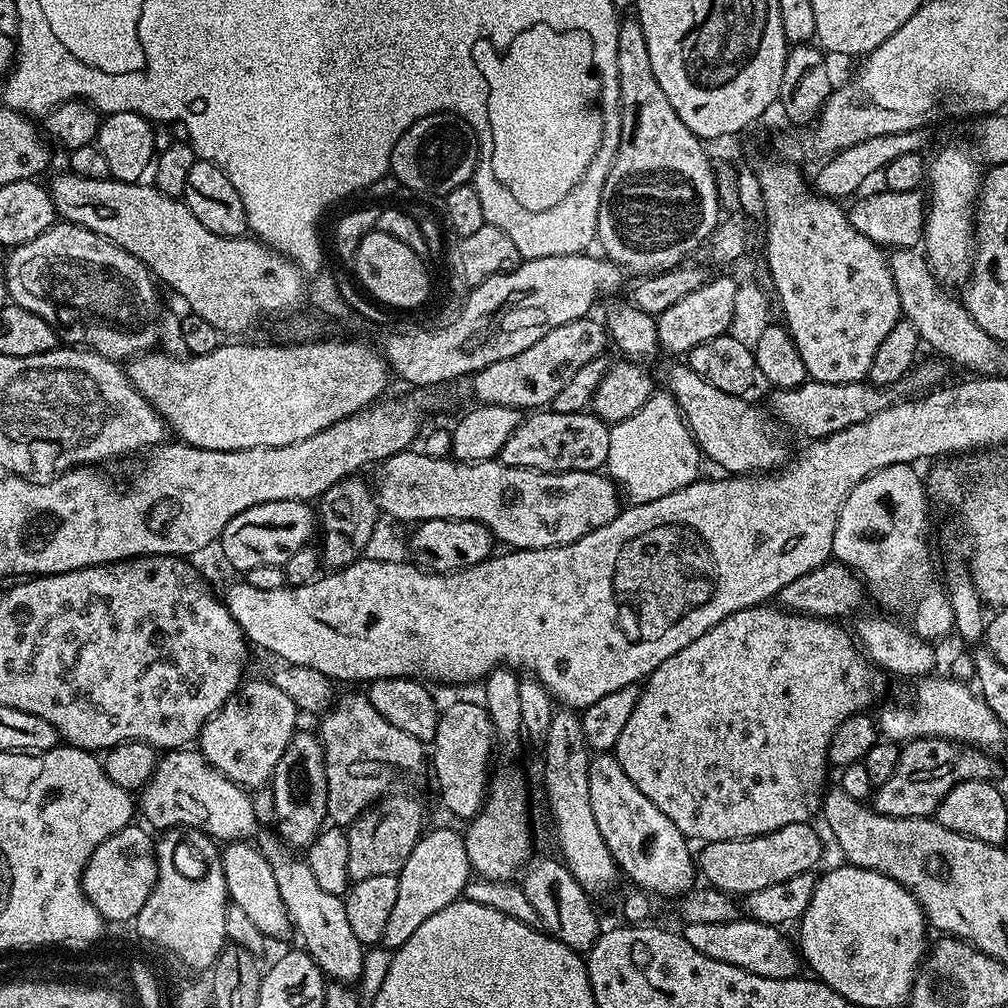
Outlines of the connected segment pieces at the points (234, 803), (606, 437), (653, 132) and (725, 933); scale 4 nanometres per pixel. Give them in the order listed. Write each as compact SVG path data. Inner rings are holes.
M172 750L159 757L154 774L139 793L138 812L149 820L147 823L153 829L167 830L183 826L188 830L202 832L217 842L248 842L258 831L249 789L240 788L234 782L230 782L230 778L226 778L226 774L210 766L208 759L198 750Z
M536 410L521 419L518 430L502 446L499 461L515 468L533 468L539 472L595 472L603 469L610 454L610 425L591 411L558 414Z
M634 14L625 15L620 22L620 29L618 30L618 70L620 71L620 139L615 145L615 148L617 147L616 156L611 157L612 165L602 186L600 205L598 206L598 222L596 223L596 240L598 244L604 247L603 255L629 273L655 274L685 263L691 257L688 255L699 244L701 247L707 241L711 232L715 230L717 224L720 223L722 209L716 189L716 174L713 161L708 161L708 152L704 149L707 147L702 143L699 136L694 135L689 130L686 122L682 122L682 118L678 118L678 114L674 114L674 106L670 106L670 98L666 98L666 94L662 94L662 86L658 86L658 78L654 78L654 69L650 66L650 50L646 50L646 34L642 34L640 20Z
M741 918L734 922L694 922L684 924L682 934L698 954L706 954L706 958L714 958L718 962L726 962L730 966L738 966L750 974L758 974L762 978L774 978L775 980L790 980L801 975L802 957L797 945L792 944L783 936L781 929L774 924L763 924L751 918Z

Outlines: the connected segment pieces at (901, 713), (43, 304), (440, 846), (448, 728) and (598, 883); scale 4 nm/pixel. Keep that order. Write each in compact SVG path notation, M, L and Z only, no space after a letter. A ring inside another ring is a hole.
M929 675L917 683L920 685L916 688L916 701L913 704L888 704L881 710L878 715L881 733L893 742L933 736L939 740L955 740L957 744L971 744L974 748L985 750L998 747L1004 740L1006 729L994 710L990 710L984 699L965 681L936 675Z
M57 222L38 234L38 238L11 249L6 286L9 301L22 306L22 310L30 310L30 314L38 314L38 318L46 318L65 345L79 346L108 360L124 362L153 351L160 343L161 289L152 273L134 254L77 224Z
M452 828L425 831L396 876L398 899L394 901L394 911L386 922L386 931L382 933L380 944L388 947L388 950L395 950L410 942L414 930L418 930L426 918L438 914L438 910L446 910L446 906L463 897L464 887L472 875L464 838L459 831L455 832Z
M460 700L441 711L436 736L430 741L430 764L432 760L432 772L436 775L436 788L440 791L441 802L461 822L478 815L484 805L490 779L488 759L492 756L492 746L492 722L483 703Z
M572 710L553 711L550 722L550 734L546 736L546 742L542 745L544 752L544 788L548 791L548 808L552 811L552 820L556 823L556 840L560 843L559 855L564 865L578 878L578 882L589 894L597 894L603 888L612 888L619 880L622 873L616 860L610 854L602 834L598 831L598 822L594 822L594 810L590 806L590 774L588 773L588 761L590 749L586 742L586 734L582 730L581 717Z

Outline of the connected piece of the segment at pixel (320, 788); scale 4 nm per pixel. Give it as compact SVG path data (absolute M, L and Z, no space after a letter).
M297 730L290 738L290 746L286 746L282 758L278 758L278 766L270 781L270 791L276 807L274 828L280 839L297 849L307 849L328 820L324 747L315 731Z

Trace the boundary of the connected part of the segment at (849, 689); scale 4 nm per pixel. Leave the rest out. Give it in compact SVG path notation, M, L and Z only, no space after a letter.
M765 602L746 610L738 610L722 618L718 626L706 630L702 638L694 638L690 646L682 646L678 654L666 658L666 662L662 662L662 666L654 669L643 681L634 714L630 714L622 734L618 734L614 755L622 770L626 770L626 778L630 778L630 782L634 782L634 786L638 786L638 790L642 790L642 794L646 794L646 798L650 798L650 802L654 802L654 806L658 806L658 810L662 810L662 814L666 814L666 818L670 818L670 822L674 822L674 826L678 826L678 830L689 841L700 840L709 844L723 840L745 840L751 836L777 832L782 830L782 826L815 821L821 815L821 804L829 783L828 751L834 730L838 730L846 718L867 713L868 707L884 692L885 673L870 663L858 647L853 633L849 629L847 632L840 625L843 623L832 618L817 618L772 606Z

